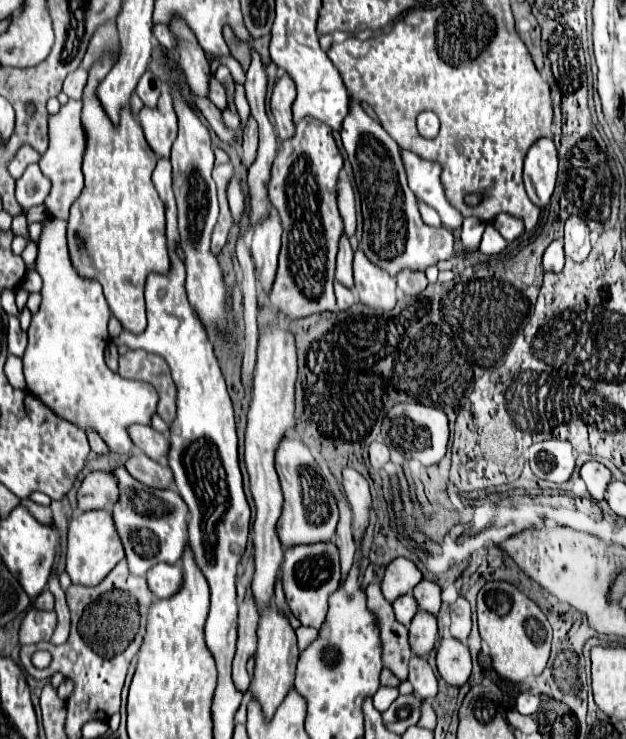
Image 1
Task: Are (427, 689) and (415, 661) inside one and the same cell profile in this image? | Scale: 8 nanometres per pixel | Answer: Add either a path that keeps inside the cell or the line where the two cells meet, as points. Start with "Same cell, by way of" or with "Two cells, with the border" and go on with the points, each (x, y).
Same cell, by way of (426, 675)

